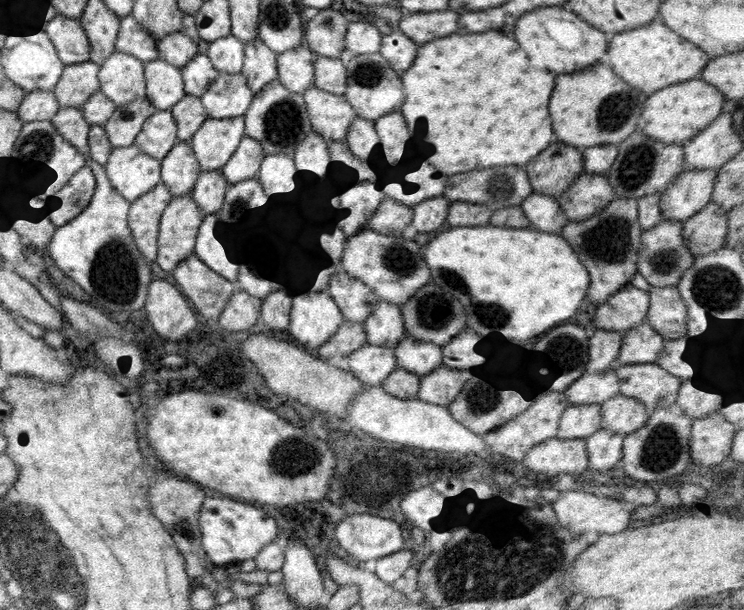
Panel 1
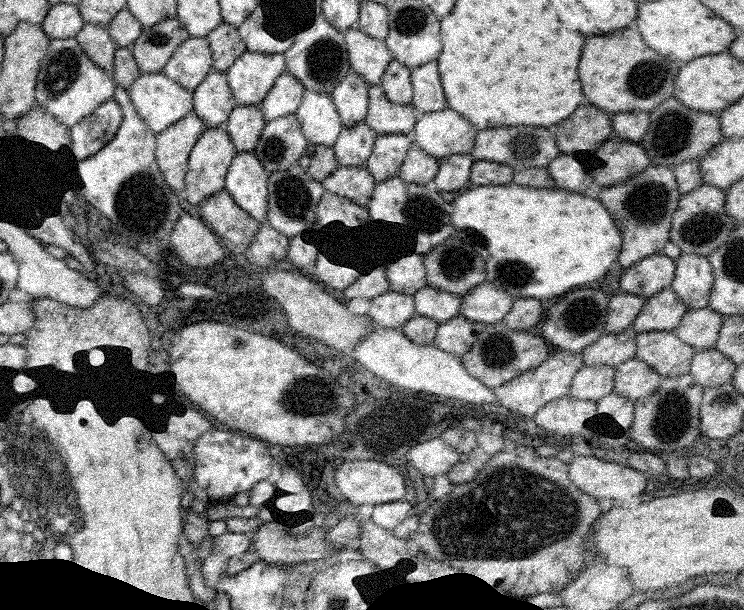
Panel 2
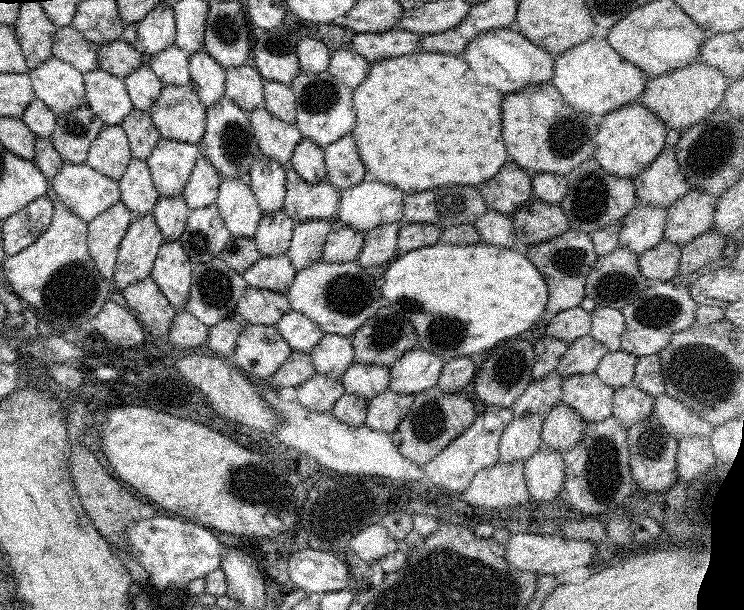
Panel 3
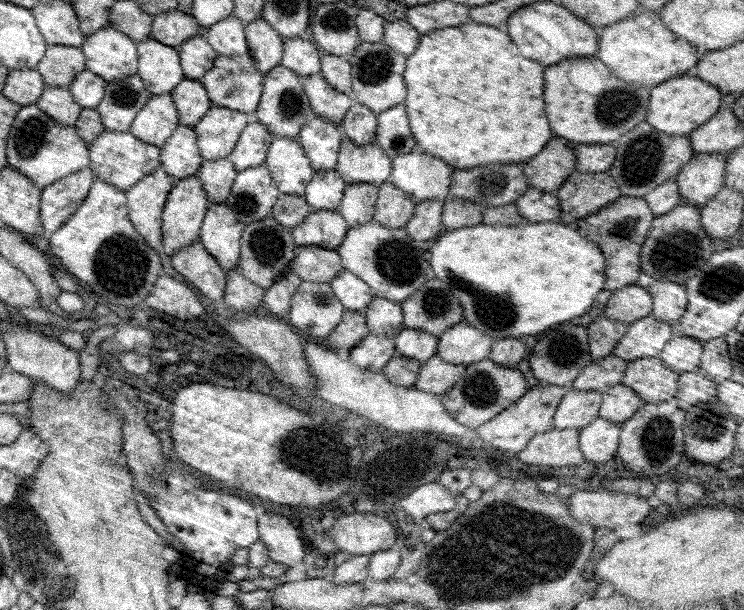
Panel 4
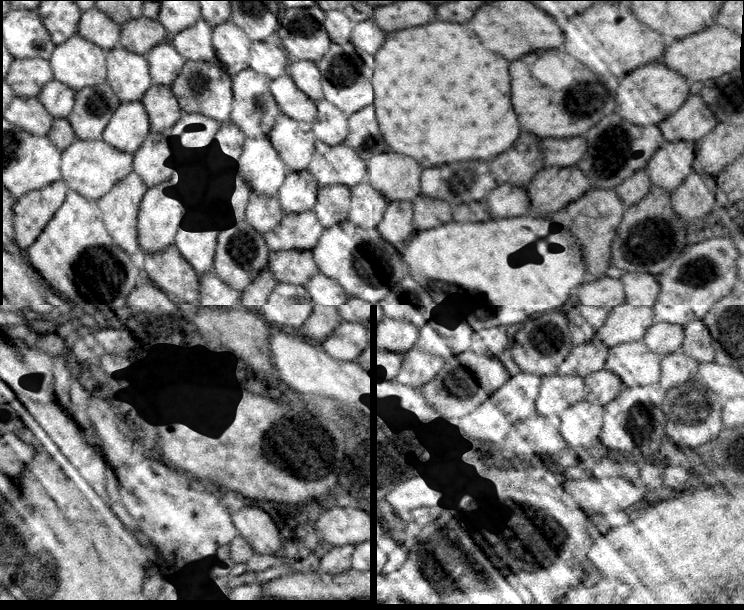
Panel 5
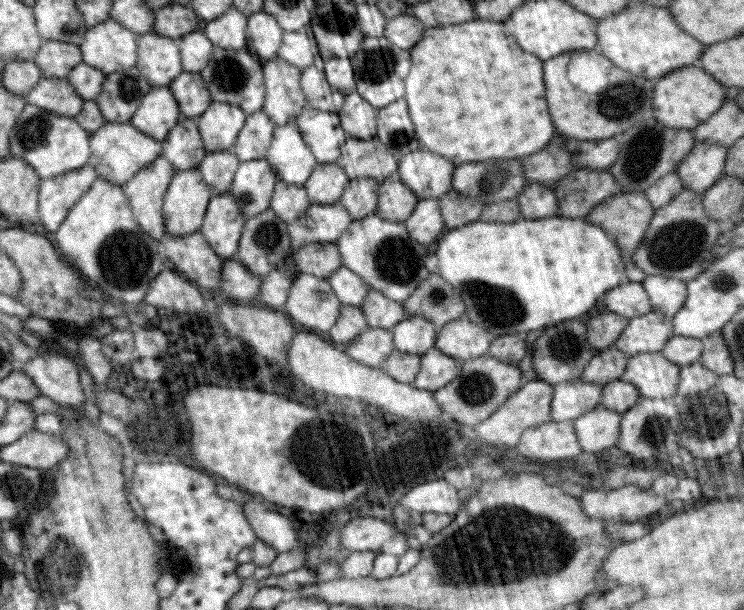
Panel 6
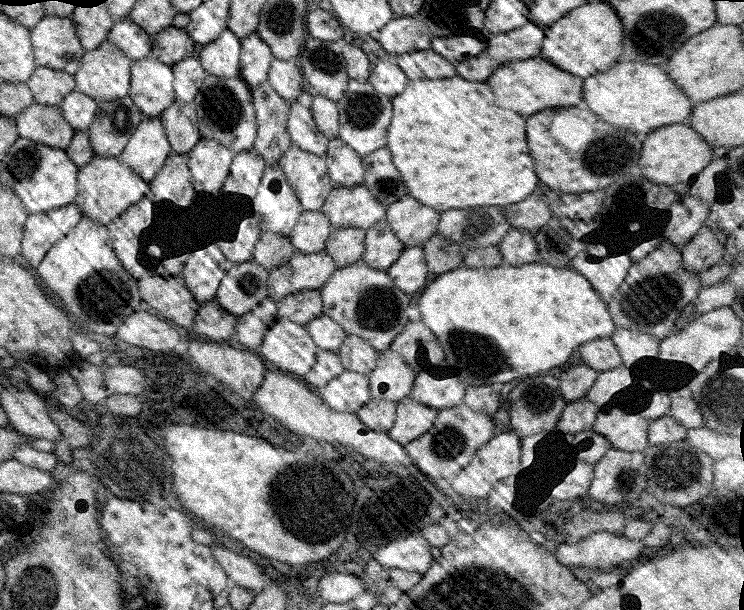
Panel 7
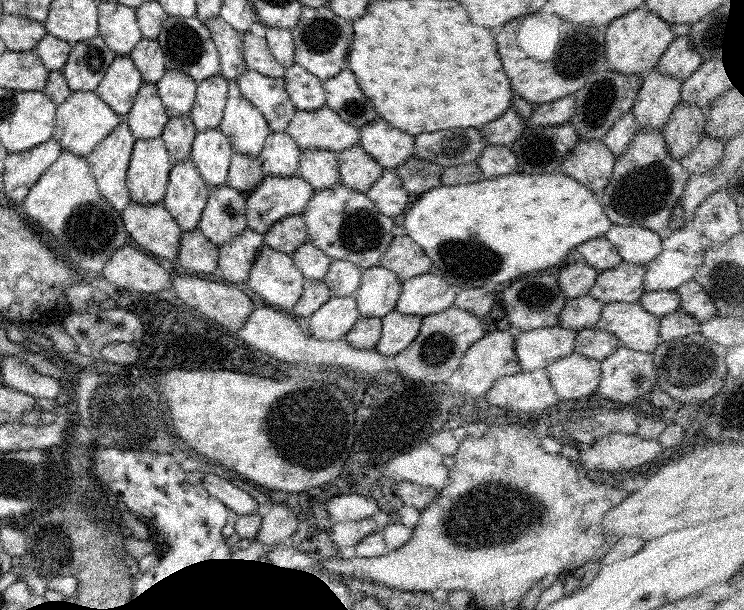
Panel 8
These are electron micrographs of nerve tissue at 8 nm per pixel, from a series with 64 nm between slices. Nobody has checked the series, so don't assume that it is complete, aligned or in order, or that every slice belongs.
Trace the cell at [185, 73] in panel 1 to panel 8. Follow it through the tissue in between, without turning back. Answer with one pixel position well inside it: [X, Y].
[150, 17]

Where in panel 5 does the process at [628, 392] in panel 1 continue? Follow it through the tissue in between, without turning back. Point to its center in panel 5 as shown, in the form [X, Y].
[633, 363]

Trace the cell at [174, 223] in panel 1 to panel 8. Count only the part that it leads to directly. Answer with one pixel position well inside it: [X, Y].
[146, 176]

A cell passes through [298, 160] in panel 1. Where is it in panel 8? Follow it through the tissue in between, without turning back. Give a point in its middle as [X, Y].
[269, 98]

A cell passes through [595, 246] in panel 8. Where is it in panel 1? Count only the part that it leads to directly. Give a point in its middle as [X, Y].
[628, 309]

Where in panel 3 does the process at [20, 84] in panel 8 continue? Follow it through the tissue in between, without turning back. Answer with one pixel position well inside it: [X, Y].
[13, 134]

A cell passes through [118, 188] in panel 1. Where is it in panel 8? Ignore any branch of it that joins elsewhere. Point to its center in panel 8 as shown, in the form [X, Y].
[82, 121]

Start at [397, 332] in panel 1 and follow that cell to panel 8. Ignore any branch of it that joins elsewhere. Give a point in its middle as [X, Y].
[343, 279]

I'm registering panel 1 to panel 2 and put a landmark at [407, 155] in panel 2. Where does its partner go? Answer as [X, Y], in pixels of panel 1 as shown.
[378, 202]

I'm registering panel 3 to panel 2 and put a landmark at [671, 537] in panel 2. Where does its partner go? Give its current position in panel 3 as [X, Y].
[621, 607]

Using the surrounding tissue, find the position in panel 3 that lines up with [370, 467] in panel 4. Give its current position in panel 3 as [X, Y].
[322, 505]

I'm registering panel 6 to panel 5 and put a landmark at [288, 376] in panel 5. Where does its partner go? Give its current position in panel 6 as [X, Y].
[313, 382]

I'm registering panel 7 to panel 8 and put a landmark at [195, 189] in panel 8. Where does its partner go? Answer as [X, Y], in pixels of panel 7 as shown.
[217, 260]

